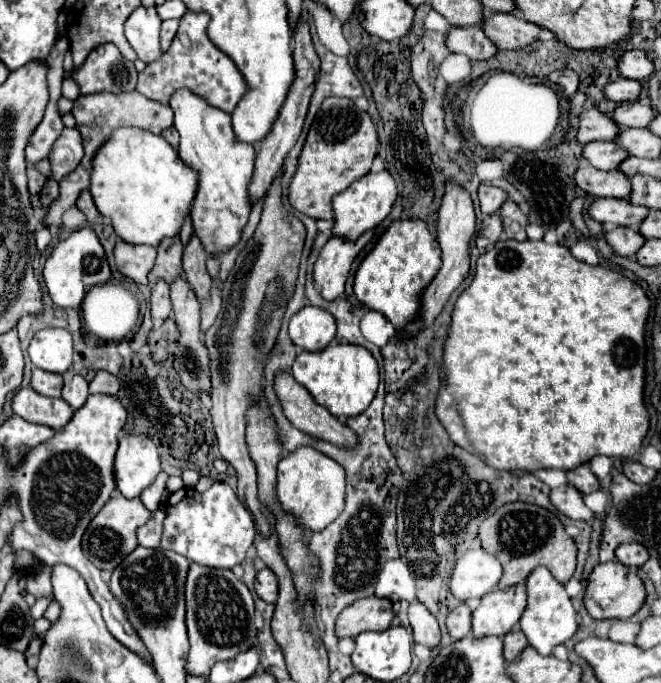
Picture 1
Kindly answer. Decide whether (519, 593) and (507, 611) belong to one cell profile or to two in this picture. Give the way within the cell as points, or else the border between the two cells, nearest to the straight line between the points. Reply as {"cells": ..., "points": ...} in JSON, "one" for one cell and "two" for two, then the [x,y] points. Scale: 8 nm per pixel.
{"cells":"one","points":[[513,610]]}

